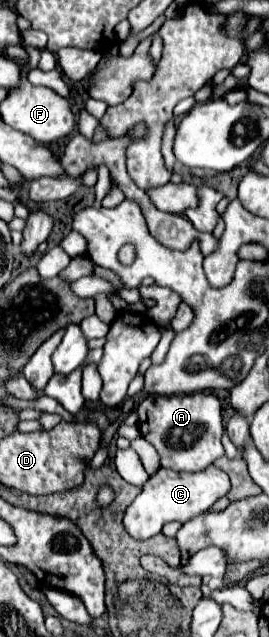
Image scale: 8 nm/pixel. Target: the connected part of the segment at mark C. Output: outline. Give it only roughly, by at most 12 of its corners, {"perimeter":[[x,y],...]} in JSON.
{"perimeter":[[215,466],[159,468],[125,512],[133,538],[185,522],[229,492]]}

